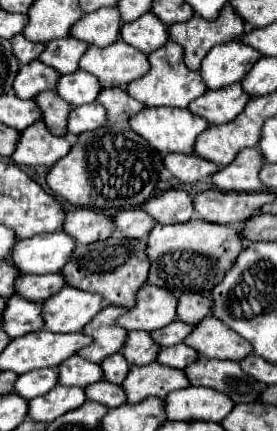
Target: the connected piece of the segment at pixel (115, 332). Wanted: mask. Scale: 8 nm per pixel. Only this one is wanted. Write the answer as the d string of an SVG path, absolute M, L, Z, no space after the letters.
M104 307L84 329L82 333L92 337L92 343L84 349L78 351L80 357L92 361L92 363L100 363L102 359L106 359L108 355L114 355L116 351L120 351L124 339L126 339L126 331L122 327L116 325L116 317L120 317L126 309L122 307Z

